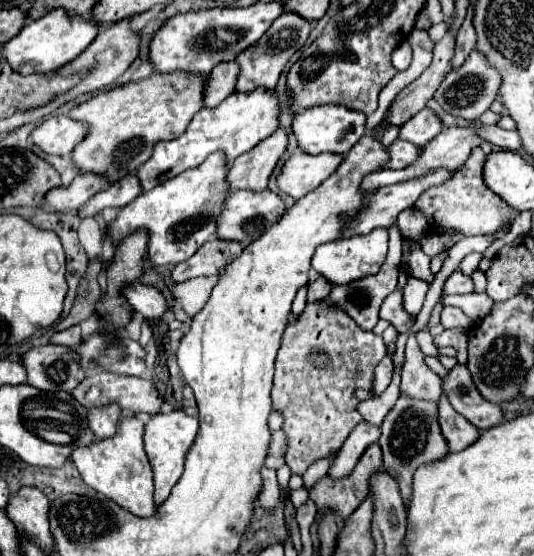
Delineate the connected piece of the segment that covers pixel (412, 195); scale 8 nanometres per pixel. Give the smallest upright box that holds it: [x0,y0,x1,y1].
[344,168,456,238]

